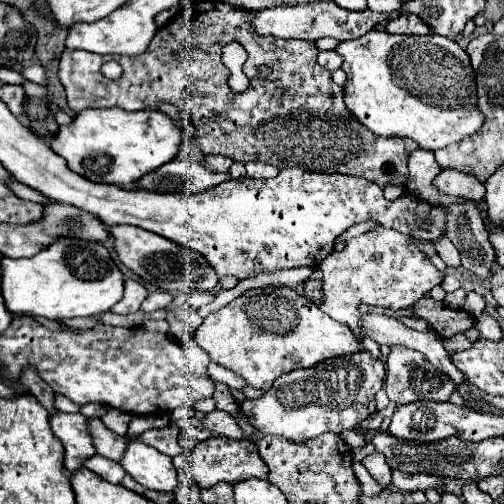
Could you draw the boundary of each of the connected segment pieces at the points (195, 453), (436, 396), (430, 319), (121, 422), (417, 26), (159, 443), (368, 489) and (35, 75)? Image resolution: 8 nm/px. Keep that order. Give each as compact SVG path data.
M209 437L207 441L199 443L193 451L187 453L187 471L195 477L197 485L201 489L209 489L221 481L227 481L231 485L243 481L243 479L267 479L267 465L259 457L259 451L253 441L249 439L229 439L229 437Z
M391 345L391 353L387 355L387 377L385 377L385 393L397 405L407 405L419 399L429 401L447 401L453 391L453 381L441 375L419 351L413 351L403 345Z
M421 297L417 303L413 303L407 309L401 309L401 311L393 311L393 309L381 309L381 311L391 317L393 315L417 315L417 311L419 311L419 317L425 319L431 325L431 329L437 331L437 335L443 339L463 333L465 329L473 327L473 323L475 323L475 317L469 315L467 311L449 309L443 301L435 301L431 297Z
M109 409L109 411L101 417L101 421L103 421L103 425L105 425L109 431L113 431L113 433L117 433L117 435L125 435L125 433L127 433L127 425L129 425L129 421L131 421L131 415L129 415L129 413L123 413L123 411L117 411L117 409Z
M399 15L387 23L389 33L403 33L403 35L427 35L431 27L423 23L417 15Z
M171 423L171 425L165 427L165 429L151 429L151 431L141 433L141 435L137 437L137 441L147 443L147 445L159 449L161 453L165 453L165 455L169 455L169 457L173 459L173 457L177 457L177 455L183 453L183 447L179 445L177 437L179 437L179 427Z
M353 463L353 471L355 471L355 477L357 477L359 485L361 485L363 495L373 497L373 495L377 495L381 491L381 487L375 483L375 479L369 475L369 471L365 471L365 467L361 463Z
M41 65L24 67L20 72L27 80L46 86L46 71Z

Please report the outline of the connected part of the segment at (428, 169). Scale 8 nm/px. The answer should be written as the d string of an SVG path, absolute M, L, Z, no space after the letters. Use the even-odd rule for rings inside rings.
M415 149L409 155L409 181L407 181L407 189L411 195L417 195L421 199L425 199L427 203L433 205L443 205L443 203L455 203L455 201L463 201L463 199L455 199L455 197L447 197L441 195L435 187L433 187L433 177L439 173L439 165L433 157L433 151L425 151L425 149Z

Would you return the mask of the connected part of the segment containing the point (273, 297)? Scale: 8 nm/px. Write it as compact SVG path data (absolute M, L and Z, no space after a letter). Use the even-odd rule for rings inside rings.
M263 287L263 289L245 291L243 295L239 295L225 307L221 307L217 313L205 317L199 329L195 331L195 341L201 349L209 353L211 361L223 365L225 369L231 369L233 373L243 377L247 385L261 391L269 391L273 381L281 373L313 367L315 363L321 363L325 359L345 357L361 351L361 343L345 323L331 319L313 301L309 301L307 297L299 295L289 287Z

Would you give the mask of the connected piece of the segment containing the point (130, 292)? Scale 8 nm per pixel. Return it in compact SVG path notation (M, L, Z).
M127 279L123 299L111 307L111 313L123 313L123 315L135 313L135 311L139 311L145 297L147 297L147 289L143 285L139 285L137 281Z

